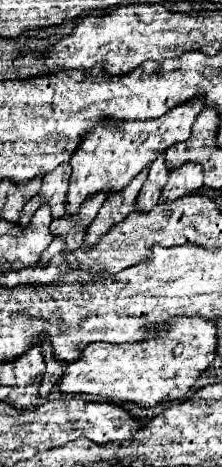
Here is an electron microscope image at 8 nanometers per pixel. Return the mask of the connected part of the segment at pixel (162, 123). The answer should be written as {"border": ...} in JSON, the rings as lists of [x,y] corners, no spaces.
{"border":[[[193,97],[185,101],[183,105],[177,105],[175,109],[167,111],[163,117],[149,119],[149,121],[109,121],[99,119],[97,125],[83,137],[75,153],[71,155],[71,185],[67,193],[67,213],[77,213],[79,205],[93,193],[101,189],[119,191],[123,189],[147,163],[151,163],[161,151],[169,149],[169,145],[175,145],[179,141],[187,141],[191,135],[191,125],[195,117],[203,111],[205,101],[203,97]]]}

